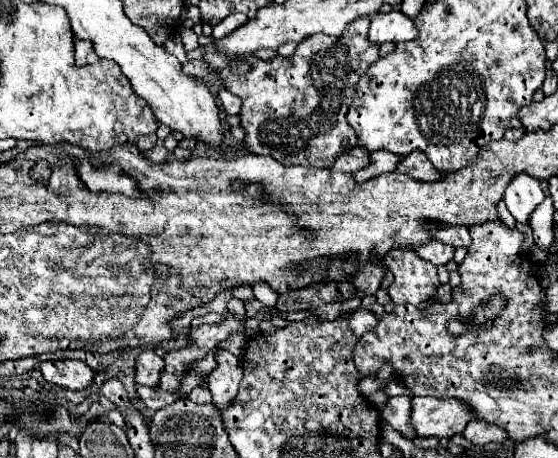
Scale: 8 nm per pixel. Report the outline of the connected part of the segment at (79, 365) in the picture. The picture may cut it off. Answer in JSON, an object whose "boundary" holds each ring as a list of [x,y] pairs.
{"boundary":[[[54,360],[40,364],[42,376],[50,384],[66,384],[68,388],[86,388],[92,384],[92,370],[82,360]]]}

